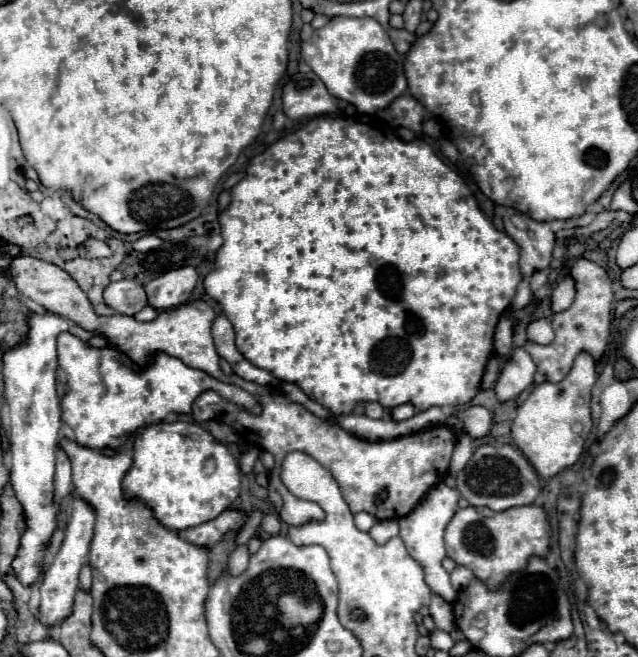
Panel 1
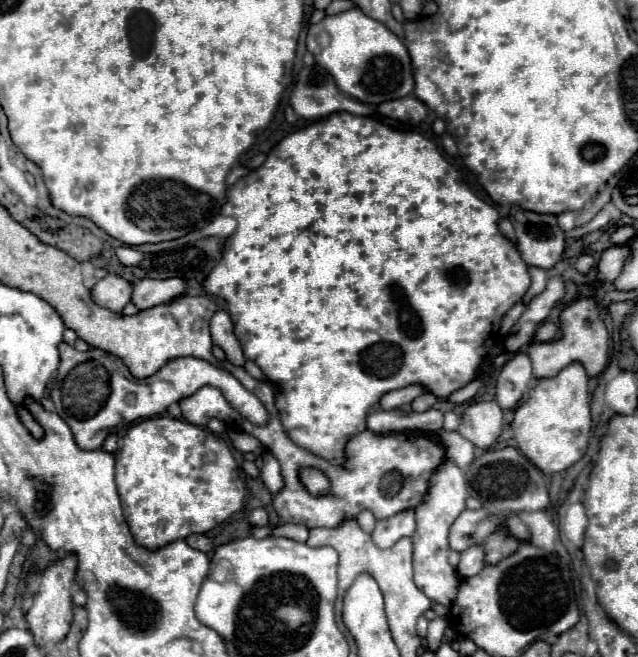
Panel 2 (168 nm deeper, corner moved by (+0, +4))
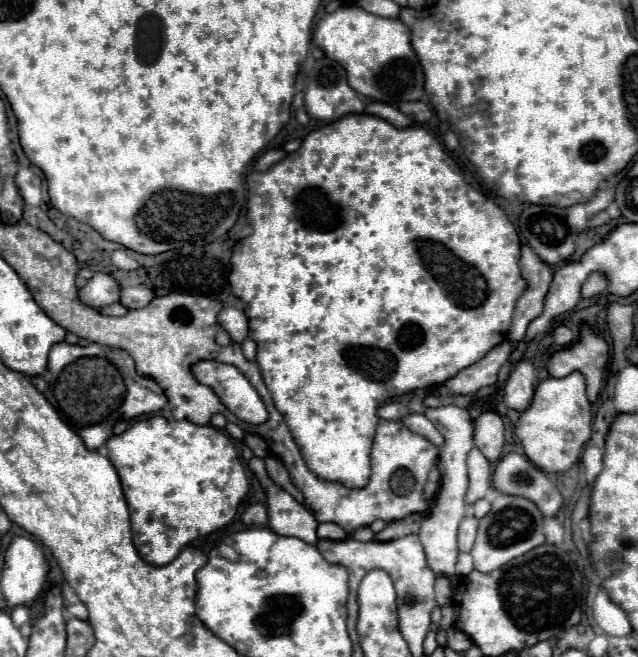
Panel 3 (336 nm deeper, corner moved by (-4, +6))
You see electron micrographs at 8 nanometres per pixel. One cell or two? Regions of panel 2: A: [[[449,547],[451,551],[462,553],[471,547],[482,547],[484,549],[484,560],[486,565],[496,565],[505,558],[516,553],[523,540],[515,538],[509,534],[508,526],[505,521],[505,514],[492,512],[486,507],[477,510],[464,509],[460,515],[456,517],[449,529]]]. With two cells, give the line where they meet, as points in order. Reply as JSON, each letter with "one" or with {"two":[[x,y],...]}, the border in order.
{"A":"one"}

